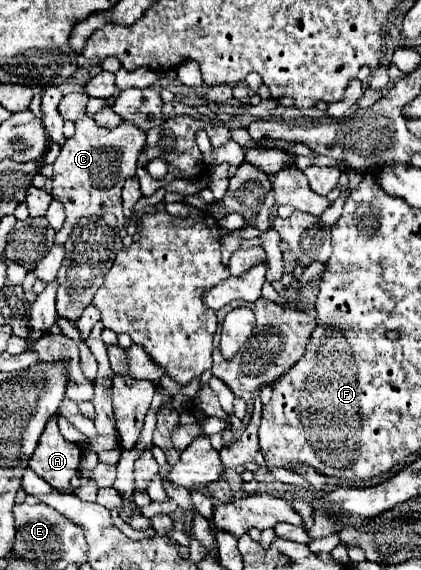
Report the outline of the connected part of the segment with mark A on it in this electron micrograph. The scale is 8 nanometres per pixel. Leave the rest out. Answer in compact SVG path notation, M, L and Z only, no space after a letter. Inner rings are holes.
M56 417L46 423L46 431L38 441L38 451L30 457L30 469L50 483L54 489L66 493L70 491L70 479L78 473L82 461L82 447L66 441L60 435Z

